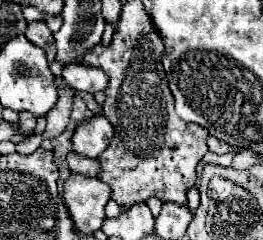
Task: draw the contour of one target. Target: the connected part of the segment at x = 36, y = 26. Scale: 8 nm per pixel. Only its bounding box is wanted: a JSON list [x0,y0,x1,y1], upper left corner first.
[25,22,55,62]

